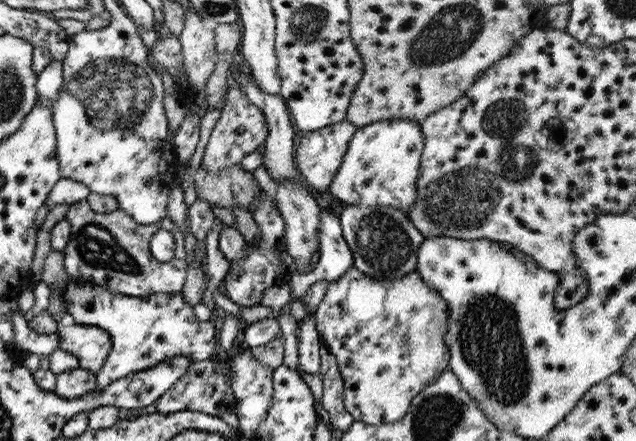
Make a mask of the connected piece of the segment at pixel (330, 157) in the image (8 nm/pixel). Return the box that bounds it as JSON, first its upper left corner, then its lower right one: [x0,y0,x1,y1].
[294,119,357,191]

